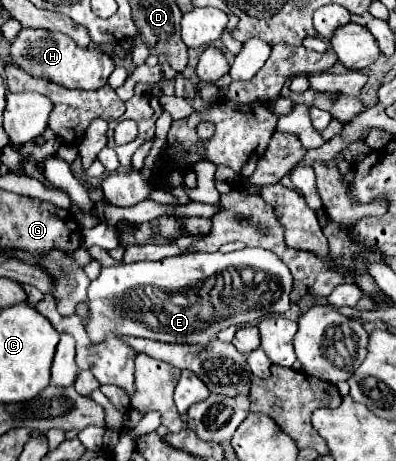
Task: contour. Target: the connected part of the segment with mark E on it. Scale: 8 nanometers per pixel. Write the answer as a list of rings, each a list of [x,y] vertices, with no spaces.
[[[242,249],[232,253],[182,253],[160,261],[144,261],[116,267],[102,267],[100,275],[88,285],[90,319],[86,323],[88,337],[98,343],[112,335],[134,335],[164,343],[208,345],[216,335],[230,327],[244,327],[272,313],[286,313],[290,307],[292,273],[290,269],[266,249]]]

